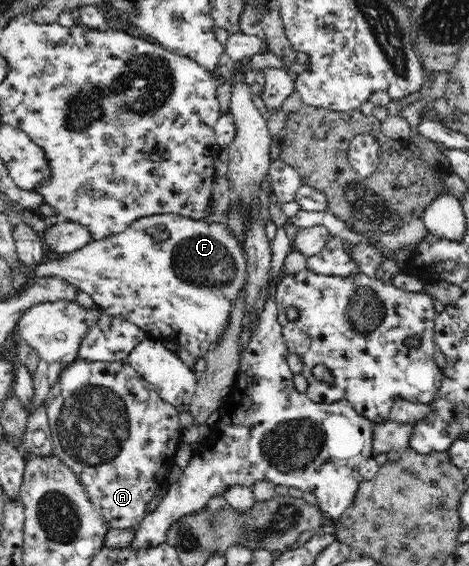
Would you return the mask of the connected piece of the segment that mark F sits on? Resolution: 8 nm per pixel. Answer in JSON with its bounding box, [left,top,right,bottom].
[28,213,247,360]

